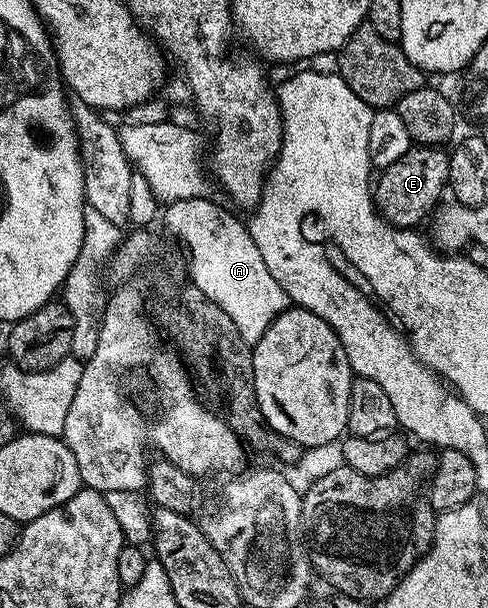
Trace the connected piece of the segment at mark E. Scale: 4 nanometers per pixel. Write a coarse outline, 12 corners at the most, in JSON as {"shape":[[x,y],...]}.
{"shape":[[413,145],[373,183],[379,214],[420,226],[448,190],[450,154]]}

